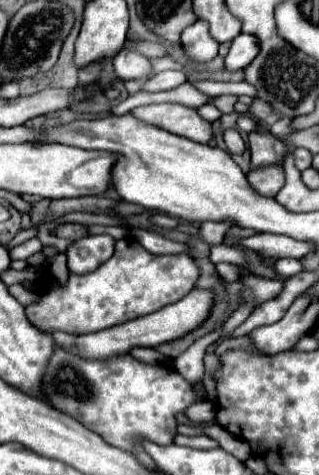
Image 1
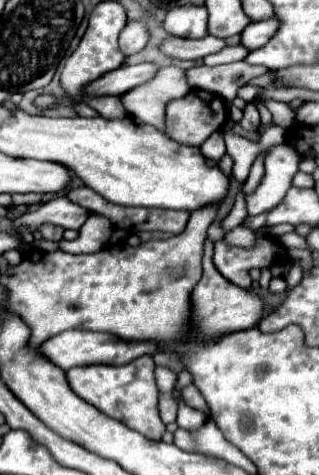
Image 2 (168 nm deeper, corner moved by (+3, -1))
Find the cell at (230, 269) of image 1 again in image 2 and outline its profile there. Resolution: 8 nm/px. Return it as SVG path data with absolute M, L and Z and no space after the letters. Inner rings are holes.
M264 228L256 230L256 244L252 248L230 246L224 240L218 240L214 246L214 264L218 272L240 288L250 288L252 268L264 270L286 260L286 248L276 236L266 234Z

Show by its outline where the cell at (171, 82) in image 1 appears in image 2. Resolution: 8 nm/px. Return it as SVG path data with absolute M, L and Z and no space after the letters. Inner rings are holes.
M232 62L224 66L198 66L188 70L190 88L210 90L222 96L226 102L236 98L236 90L248 84L252 78L268 72L264 66L250 66L248 62Z

